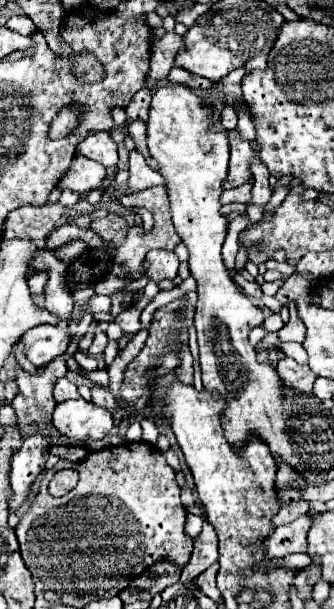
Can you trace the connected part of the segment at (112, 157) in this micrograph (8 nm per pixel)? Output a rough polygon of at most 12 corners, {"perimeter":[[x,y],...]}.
{"perimeter":[[108,132],[86,136],[78,154],[104,166],[118,164],[116,142]]}

